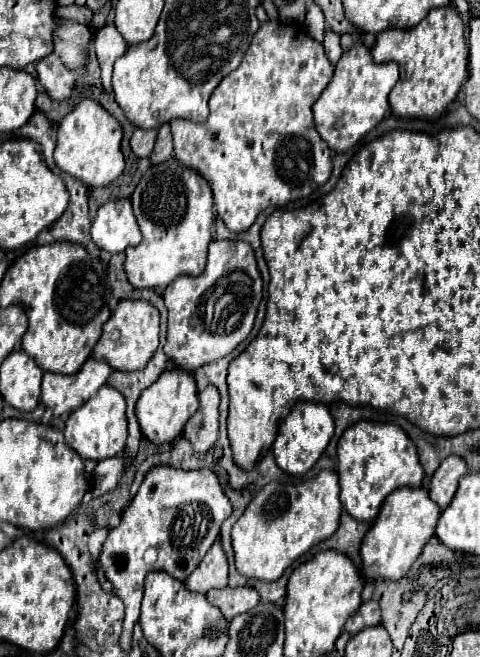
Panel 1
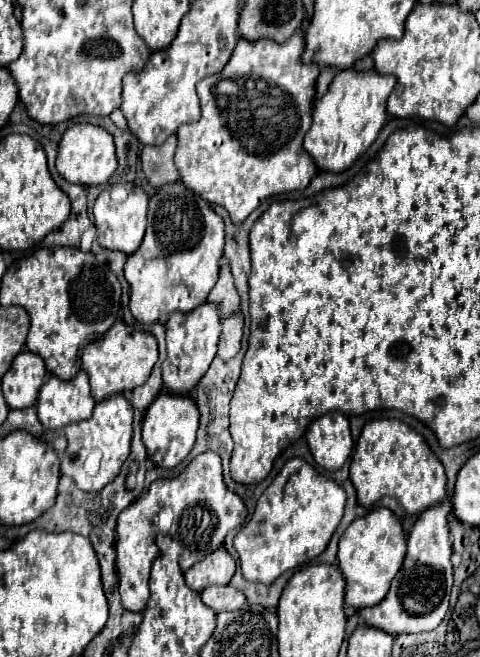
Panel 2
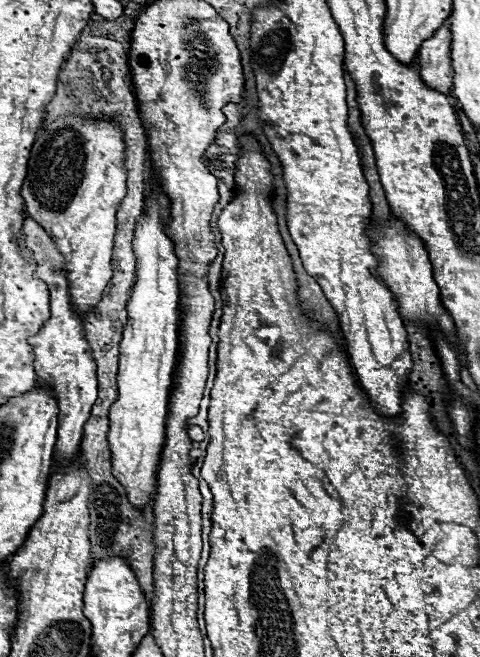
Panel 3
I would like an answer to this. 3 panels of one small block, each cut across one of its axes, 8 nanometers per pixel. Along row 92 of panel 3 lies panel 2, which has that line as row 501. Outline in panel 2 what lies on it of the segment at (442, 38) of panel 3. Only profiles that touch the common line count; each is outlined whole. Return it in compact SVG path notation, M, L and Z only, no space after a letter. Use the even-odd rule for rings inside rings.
M450 500L432 506L420 514L412 532L408 534L408 554L396 574L386 598L372 606L360 610L368 626L376 626L392 636L408 632L434 630L446 616L452 590L452 544L448 538L448 514L452 510Z

